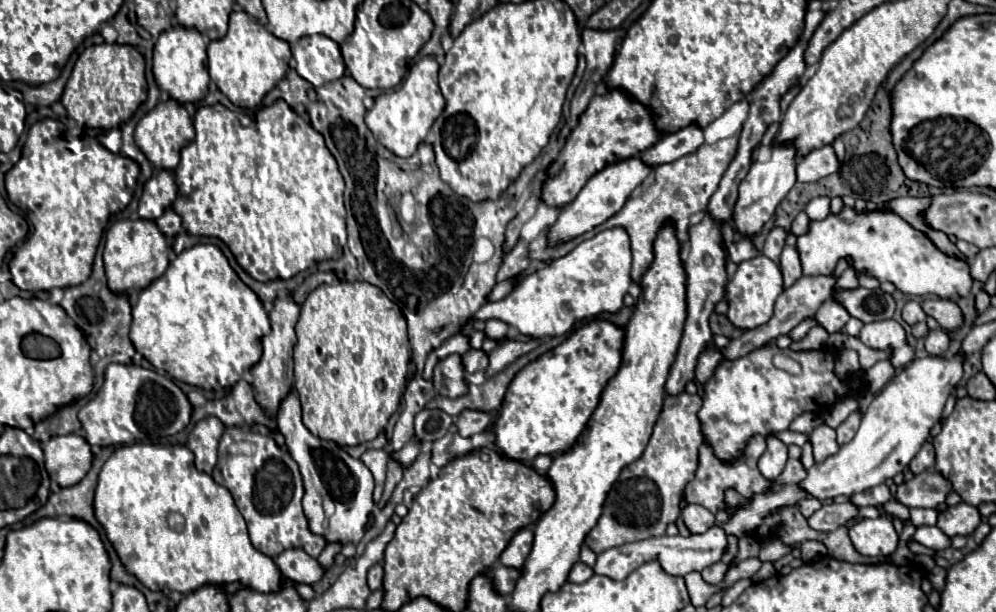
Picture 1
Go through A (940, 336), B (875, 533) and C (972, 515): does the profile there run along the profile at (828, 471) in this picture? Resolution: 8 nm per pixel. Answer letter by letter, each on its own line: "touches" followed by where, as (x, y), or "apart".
A: touches (937, 355)
B: apart
C: apart

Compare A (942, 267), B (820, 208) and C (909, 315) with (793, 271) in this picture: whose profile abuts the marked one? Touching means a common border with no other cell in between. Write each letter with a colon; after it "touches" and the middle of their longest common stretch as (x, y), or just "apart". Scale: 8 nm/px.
A: touches (800, 259)
B: apart
C: apart

